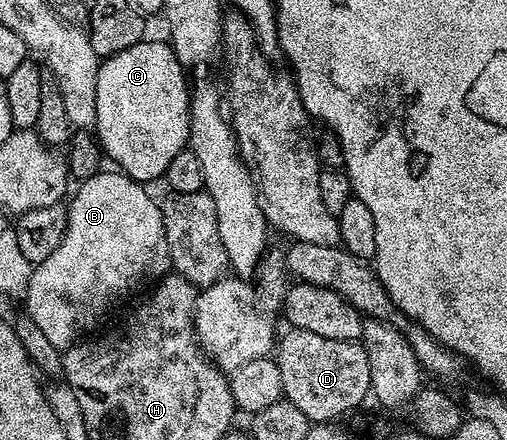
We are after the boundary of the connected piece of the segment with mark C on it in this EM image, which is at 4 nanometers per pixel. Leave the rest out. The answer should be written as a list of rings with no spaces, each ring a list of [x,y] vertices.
[[[142,40],[123,48],[115,56],[104,59],[97,68],[95,84],[95,137],[114,167],[136,182],[150,184],[167,172],[171,160],[189,144],[189,96],[190,83],[187,71],[179,64],[172,45],[168,41]]]

